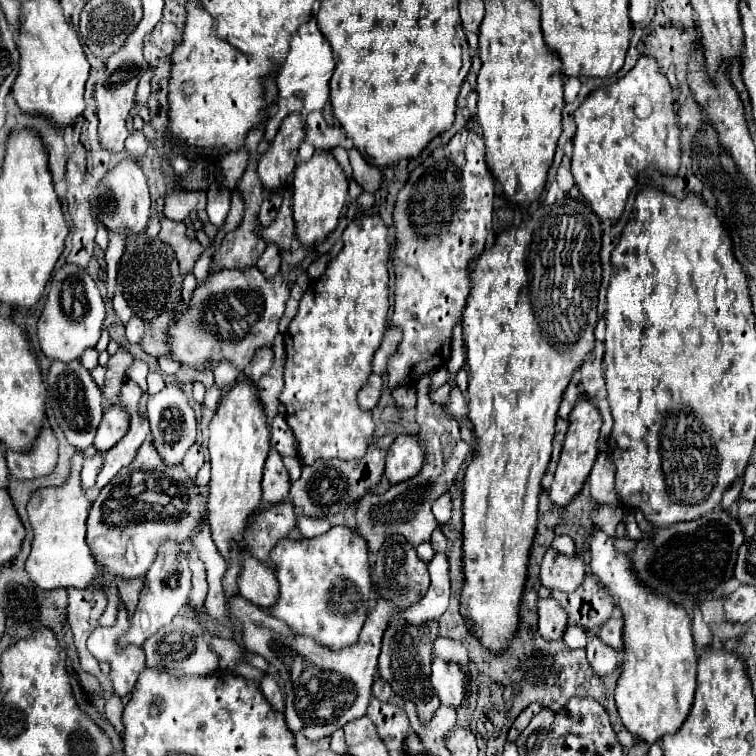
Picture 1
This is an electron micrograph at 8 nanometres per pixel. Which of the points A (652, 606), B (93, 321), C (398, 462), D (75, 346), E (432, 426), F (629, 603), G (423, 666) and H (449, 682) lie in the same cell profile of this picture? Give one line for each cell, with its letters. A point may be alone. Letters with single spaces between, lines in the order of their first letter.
A F
B D
C
E
G
H

